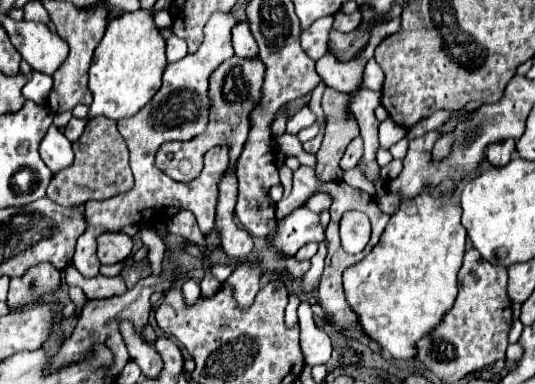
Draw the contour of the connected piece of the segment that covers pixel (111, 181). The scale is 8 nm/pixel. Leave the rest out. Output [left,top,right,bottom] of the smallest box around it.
[47,116,133,206]

